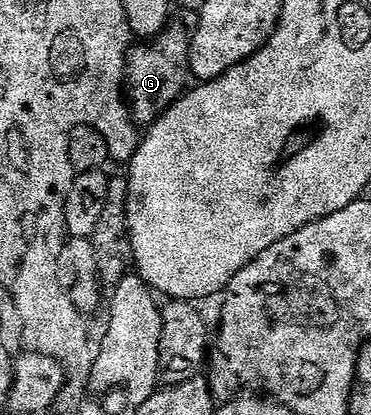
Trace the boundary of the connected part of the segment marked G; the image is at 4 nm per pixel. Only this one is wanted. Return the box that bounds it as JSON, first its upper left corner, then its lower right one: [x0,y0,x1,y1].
[124,25,191,124]

